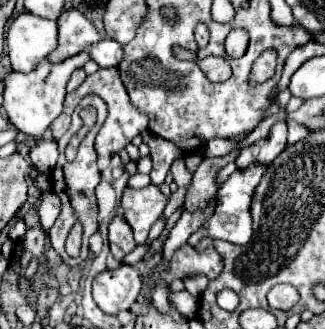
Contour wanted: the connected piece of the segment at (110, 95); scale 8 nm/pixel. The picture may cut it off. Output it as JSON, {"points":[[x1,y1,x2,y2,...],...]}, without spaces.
{"points":[[100,68,98,72,86,76,84,84,80,88,76,88,74,92,68,92,66,94,66,100,64,100,64,110,62,114,52,122,50,130,54,134,54,138,58,140,70,126,70,116,72,116,75,107,78,106,80,100,88,94,98,94,106,104,108,104,108,118,106,122,102,124,100,132,98,132,95,139,95,150,99,156,118,154,128,142,132,142,134,136,142,134,144,130,148,130,148,116,144,112,140,112,128,98,128,92,120,80,120,74,118,74,118,68]]}

